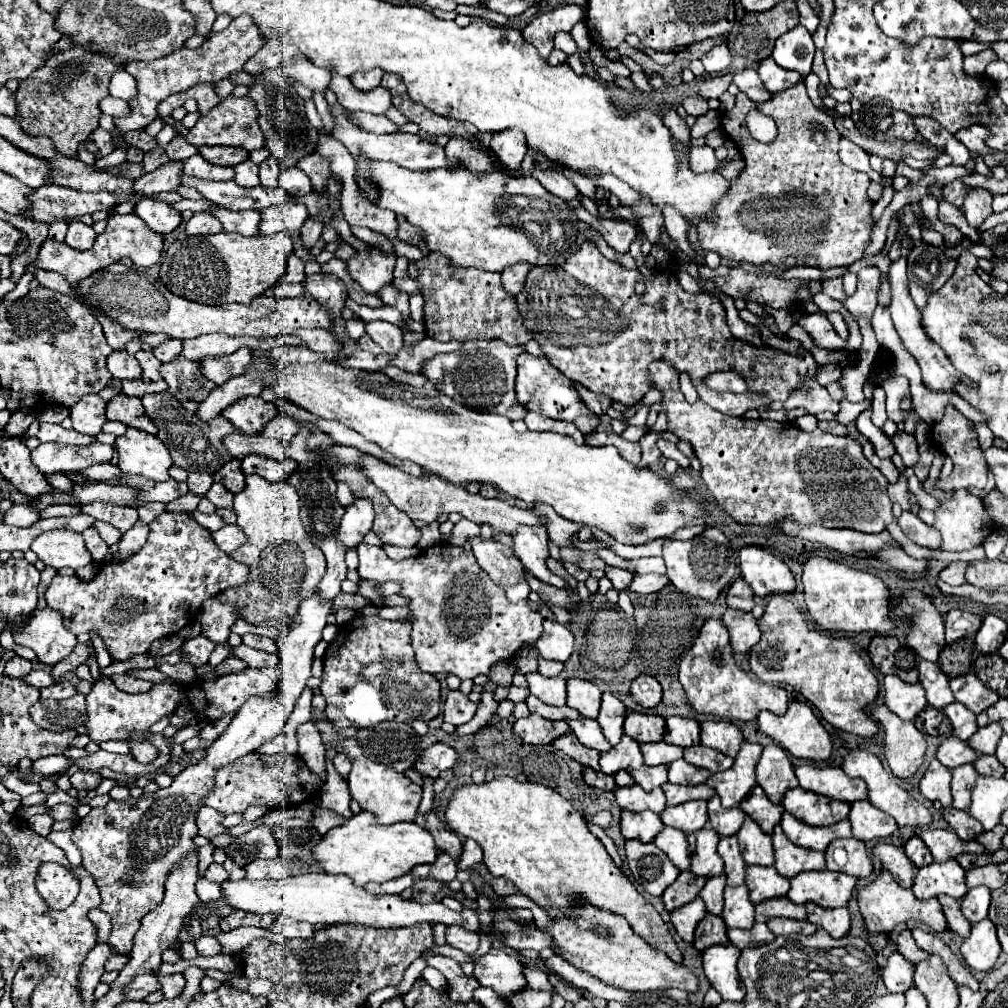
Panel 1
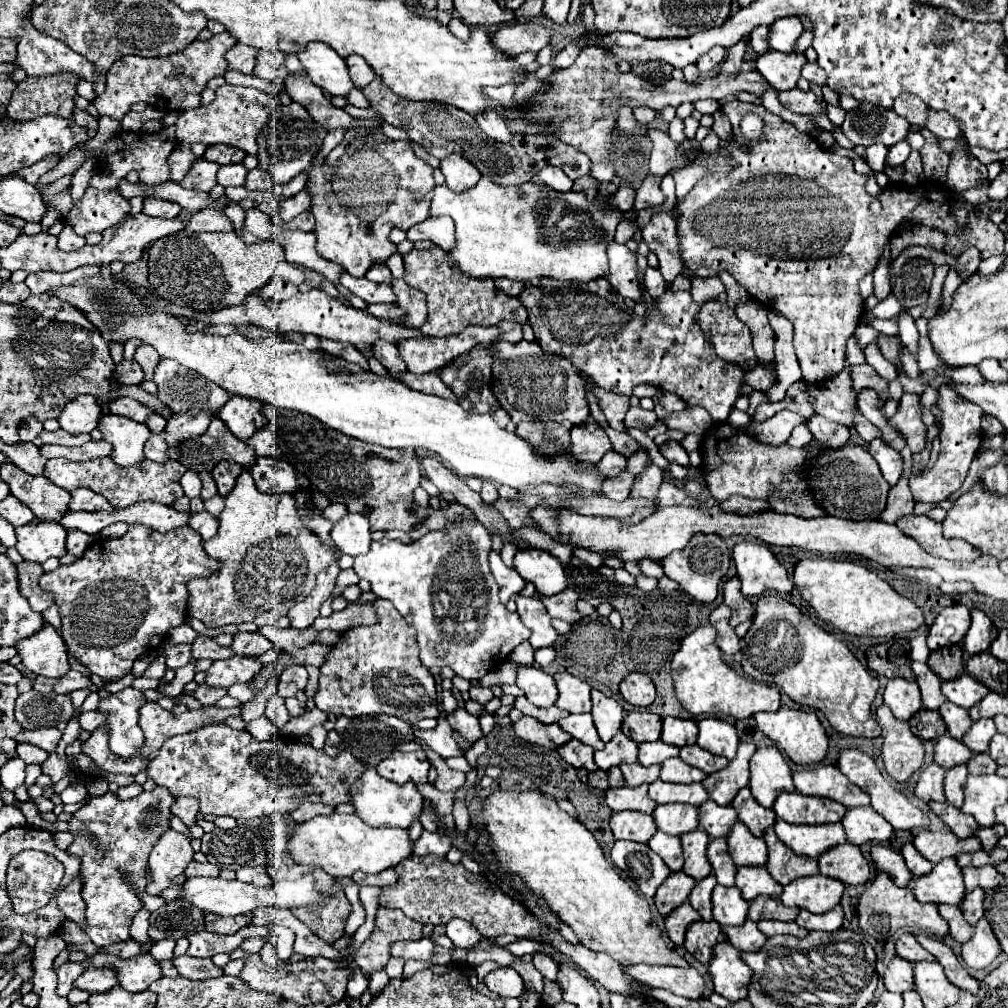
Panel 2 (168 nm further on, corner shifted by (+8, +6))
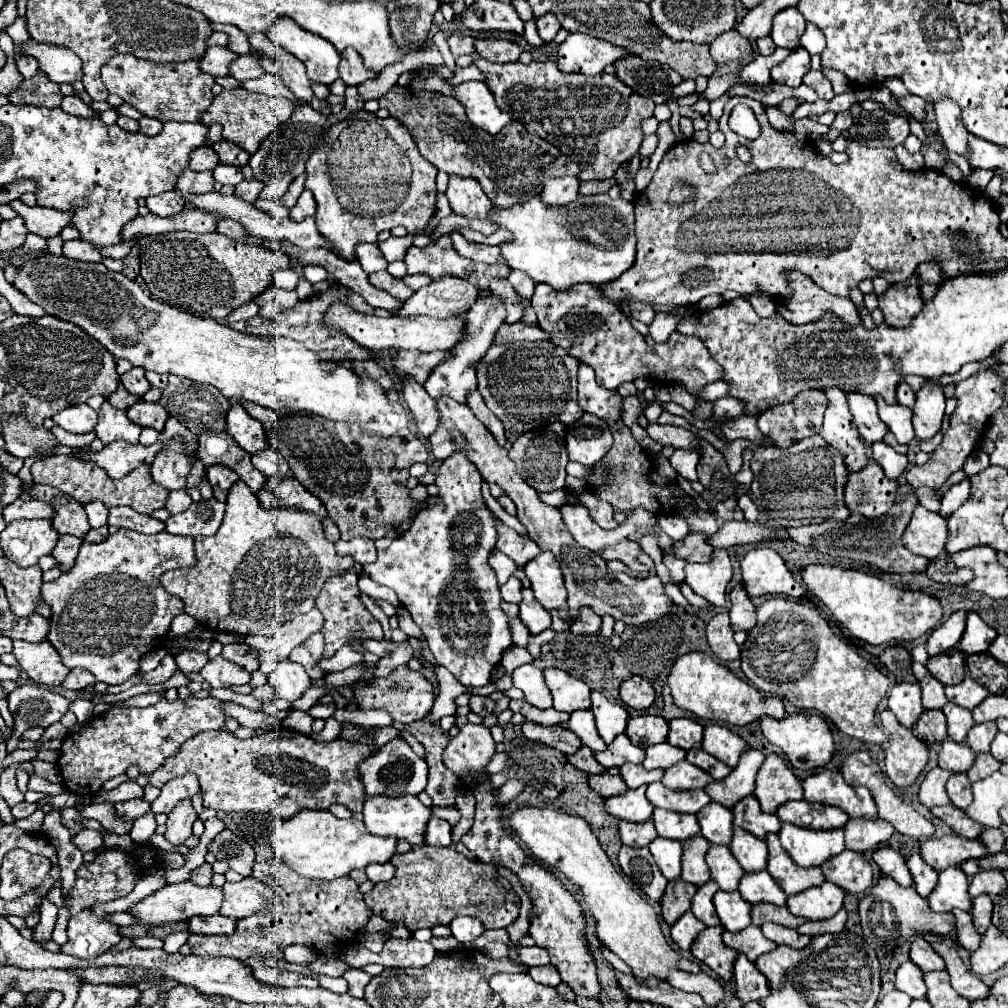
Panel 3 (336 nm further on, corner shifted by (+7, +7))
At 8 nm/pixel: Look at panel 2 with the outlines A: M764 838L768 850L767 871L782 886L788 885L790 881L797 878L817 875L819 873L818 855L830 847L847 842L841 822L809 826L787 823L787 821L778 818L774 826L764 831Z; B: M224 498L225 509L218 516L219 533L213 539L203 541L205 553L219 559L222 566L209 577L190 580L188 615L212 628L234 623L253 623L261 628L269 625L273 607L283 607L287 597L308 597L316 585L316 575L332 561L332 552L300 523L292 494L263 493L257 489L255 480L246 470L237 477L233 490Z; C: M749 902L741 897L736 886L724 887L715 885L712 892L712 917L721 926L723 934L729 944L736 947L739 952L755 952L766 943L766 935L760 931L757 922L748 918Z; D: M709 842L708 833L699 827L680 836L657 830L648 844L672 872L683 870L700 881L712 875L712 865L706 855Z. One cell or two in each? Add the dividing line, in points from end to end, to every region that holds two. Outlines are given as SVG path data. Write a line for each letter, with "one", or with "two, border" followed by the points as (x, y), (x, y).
A: two, border (774, 826), (773, 830), (776, 836), (795, 852), (817, 858)
B: one
C: two, border (747, 917), (741, 924), (723, 924), (721, 926)
D: two, border (680, 836), (681, 852), (683, 855), (682, 869)

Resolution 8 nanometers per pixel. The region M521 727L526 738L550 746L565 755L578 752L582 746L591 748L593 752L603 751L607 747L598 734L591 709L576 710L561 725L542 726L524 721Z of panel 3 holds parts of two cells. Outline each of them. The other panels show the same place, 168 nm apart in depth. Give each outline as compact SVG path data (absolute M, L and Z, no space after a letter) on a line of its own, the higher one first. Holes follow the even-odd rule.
M591 709L576 710L570 718L561 723L563 728L571 730L580 738L583 746L591 748L593 752L603 751L607 747L599 736Z
M524 721L521 727L526 738L550 746L565 755L576 753L583 746L580 738L574 732L561 725L542 726L534 722Z

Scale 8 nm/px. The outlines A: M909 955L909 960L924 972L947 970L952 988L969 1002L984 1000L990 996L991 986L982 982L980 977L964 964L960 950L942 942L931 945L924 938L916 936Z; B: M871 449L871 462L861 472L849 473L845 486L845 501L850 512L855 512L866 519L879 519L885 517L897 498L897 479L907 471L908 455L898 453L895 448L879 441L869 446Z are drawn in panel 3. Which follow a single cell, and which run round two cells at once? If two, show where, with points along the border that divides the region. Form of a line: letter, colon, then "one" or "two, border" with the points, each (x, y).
A: two, border (932, 945), (931, 947), (942, 958), (945, 969)
B: two, border (871, 459), (877, 463), (887, 477), (896, 480)

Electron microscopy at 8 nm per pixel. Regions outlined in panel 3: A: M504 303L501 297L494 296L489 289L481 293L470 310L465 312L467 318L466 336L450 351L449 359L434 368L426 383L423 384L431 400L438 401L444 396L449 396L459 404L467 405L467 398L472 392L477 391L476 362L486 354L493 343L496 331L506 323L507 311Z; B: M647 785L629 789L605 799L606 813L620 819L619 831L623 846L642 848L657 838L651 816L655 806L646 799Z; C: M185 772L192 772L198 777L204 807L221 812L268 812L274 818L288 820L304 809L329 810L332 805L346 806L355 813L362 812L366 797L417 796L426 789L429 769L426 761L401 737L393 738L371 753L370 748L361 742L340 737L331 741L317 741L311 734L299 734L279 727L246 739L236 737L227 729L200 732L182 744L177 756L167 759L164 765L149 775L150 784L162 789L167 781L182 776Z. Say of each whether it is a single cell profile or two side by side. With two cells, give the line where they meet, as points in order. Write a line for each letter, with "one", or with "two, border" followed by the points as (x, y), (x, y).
A: one
B: two, border (650, 820), (641, 822), (620, 821)
C: two, border (370, 752), (357, 765), (357, 776), (362, 784), (362, 791), (366, 796)

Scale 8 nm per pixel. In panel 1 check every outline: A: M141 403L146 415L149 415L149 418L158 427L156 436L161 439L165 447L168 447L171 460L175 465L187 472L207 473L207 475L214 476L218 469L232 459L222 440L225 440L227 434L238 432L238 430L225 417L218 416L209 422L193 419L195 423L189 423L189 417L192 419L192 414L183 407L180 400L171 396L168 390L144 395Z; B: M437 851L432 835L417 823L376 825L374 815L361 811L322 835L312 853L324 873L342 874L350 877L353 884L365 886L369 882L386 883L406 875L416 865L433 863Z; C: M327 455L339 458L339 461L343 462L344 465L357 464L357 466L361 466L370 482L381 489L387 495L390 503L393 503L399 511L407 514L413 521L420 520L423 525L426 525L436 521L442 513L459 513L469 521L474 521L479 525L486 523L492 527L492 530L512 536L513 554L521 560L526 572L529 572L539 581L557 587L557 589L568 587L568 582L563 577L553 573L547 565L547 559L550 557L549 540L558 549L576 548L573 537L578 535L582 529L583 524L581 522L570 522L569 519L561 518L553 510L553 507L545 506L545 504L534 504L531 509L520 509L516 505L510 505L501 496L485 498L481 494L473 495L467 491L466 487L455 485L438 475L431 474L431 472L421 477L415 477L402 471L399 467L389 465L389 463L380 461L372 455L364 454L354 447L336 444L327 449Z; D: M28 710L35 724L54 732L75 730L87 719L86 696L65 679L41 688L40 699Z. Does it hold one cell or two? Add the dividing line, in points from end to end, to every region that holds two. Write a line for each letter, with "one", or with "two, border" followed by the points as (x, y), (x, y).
A: one
B: one
C: two, border (513, 535), (521, 524), (529, 526), (539, 524), (546, 531), (549, 539)
D: two, border (77, 693), (69, 698), (60, 700), (40, 698)

